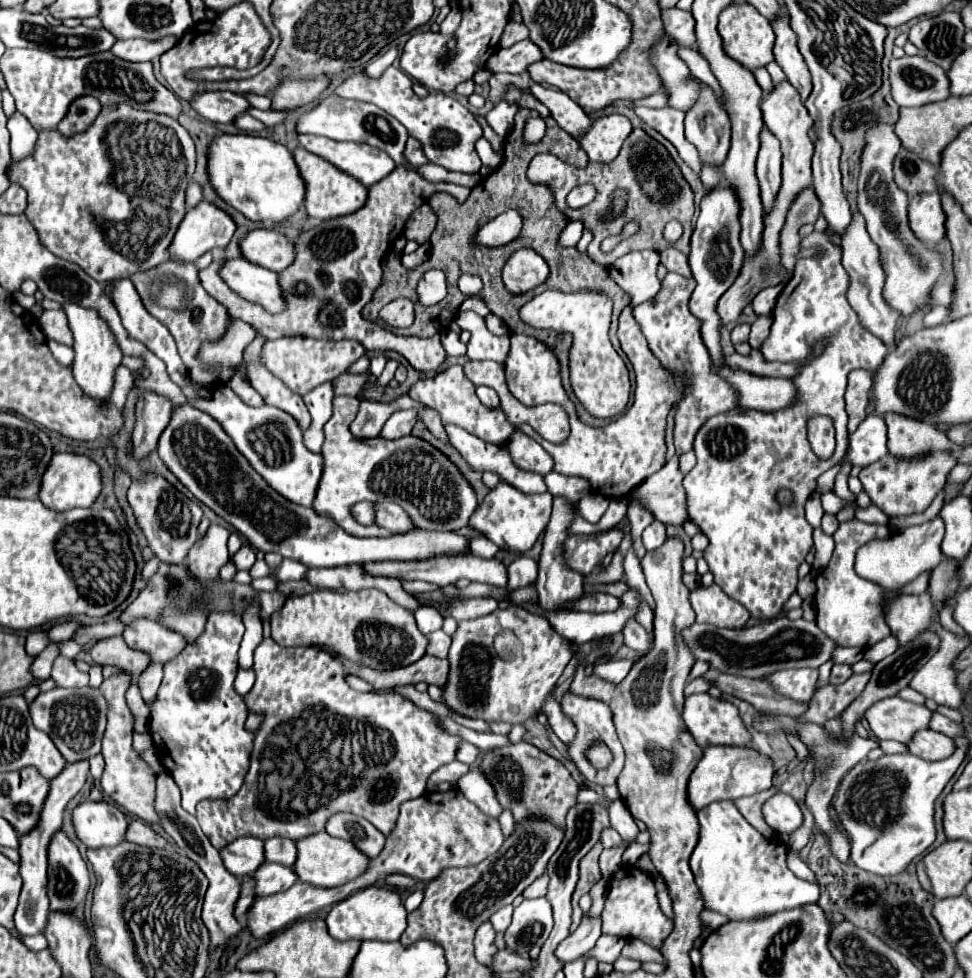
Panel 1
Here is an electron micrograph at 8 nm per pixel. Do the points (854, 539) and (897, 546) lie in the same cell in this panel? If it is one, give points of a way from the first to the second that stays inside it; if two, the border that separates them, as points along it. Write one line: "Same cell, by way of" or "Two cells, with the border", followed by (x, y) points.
Two cells, with the border (872, 582), (857, 574), (855, 570), (855, 556), (858, 549), (866, 546), (866, 543), (876, 539), (891, 539), (893, 533)

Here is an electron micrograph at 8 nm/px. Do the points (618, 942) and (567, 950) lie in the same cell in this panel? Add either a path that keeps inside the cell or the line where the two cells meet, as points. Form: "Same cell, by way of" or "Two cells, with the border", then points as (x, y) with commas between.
Two cells, with the border (585, 956), (585, 954), (588, 954), (595, 947), (595, 944), (598, 942), (598, 939), (603, 934)

